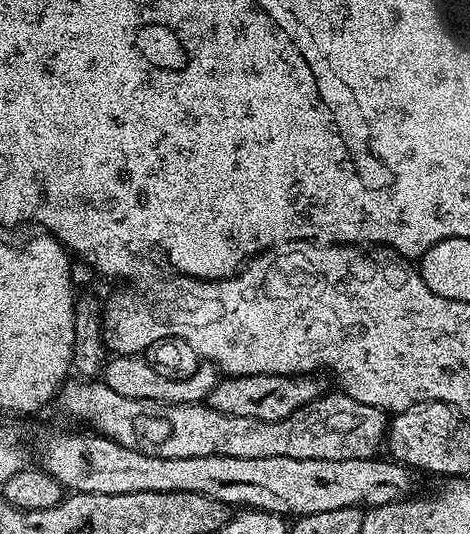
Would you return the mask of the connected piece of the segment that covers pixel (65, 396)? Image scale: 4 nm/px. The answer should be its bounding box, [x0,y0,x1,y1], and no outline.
[57,378,388,460]

